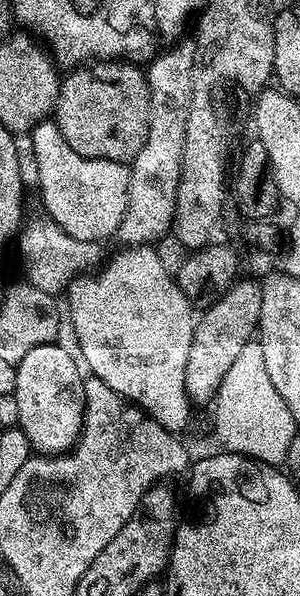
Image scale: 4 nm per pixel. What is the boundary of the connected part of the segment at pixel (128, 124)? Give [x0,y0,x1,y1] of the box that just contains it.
[55,63,148,162]

